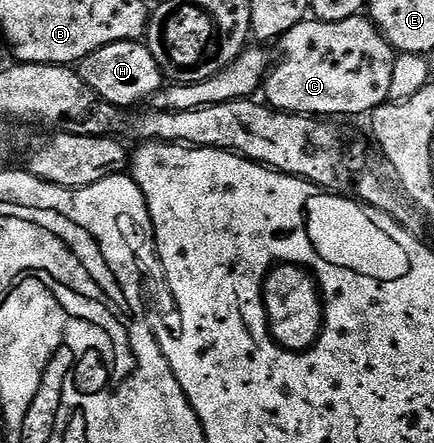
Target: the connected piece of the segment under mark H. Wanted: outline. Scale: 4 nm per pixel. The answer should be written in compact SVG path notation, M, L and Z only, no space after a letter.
M140 40L102 46L102 50L94 50L94 54L80 61L78 71L90 90L121 110L128 110L131 104L140 104L143 100L144 103L151 101L166 84L164 73L160 71L158 62L154 62L154 54L150 54L147 43Z

